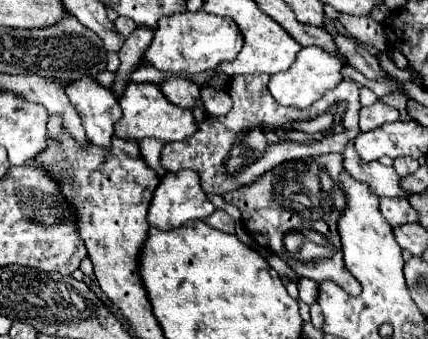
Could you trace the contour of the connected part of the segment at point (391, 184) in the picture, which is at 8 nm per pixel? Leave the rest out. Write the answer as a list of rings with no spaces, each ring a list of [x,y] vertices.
[[[353,140],[345,146],[343,154],[343,168],[359,182],[369,184],[369,188],[379,196],[387,198],[409,198],[411,194],[403,192],[399,186],[399,176],[391,166],[383,166],[379,162],[363,164],[363,160],[357,156],[357,150],[353,148]]]

